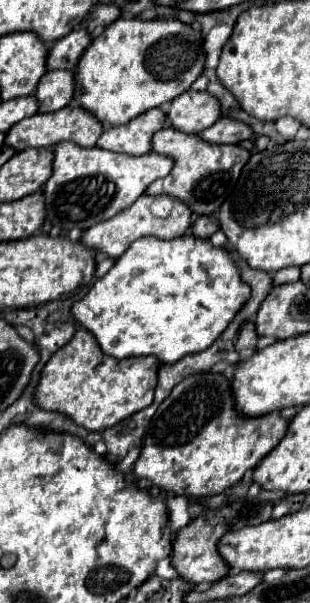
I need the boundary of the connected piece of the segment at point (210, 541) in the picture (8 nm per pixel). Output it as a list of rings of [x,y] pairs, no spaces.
[[[239,499],[227,505],[221,505],[217,509],[207,509],[197,519],[193,519],[191,525],[183,527],[175,535],[171,563],[175,565],[175,569],[185,581],[193,585],[199,585],[199,583],[213,585],[221,577],[225,577],[225,573],[229,573],[229,565],[225,565],[225,561],[221,561],[221,555],[217,555],[217,541],[231,529],[237,531],[237,529],[243,529],[245,525],[257,525],[257,523],[269,521],[271,513],[273,513],[271,501],[249,501],[249,499]]]

